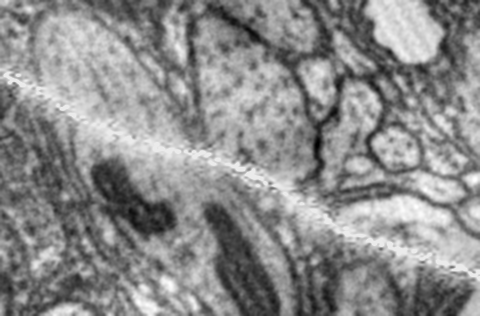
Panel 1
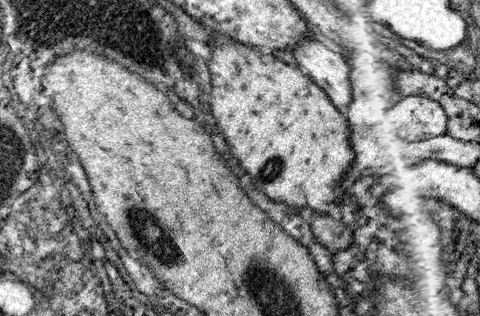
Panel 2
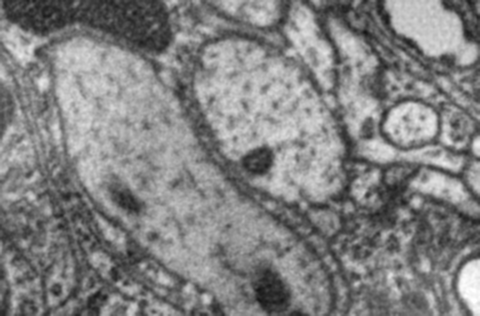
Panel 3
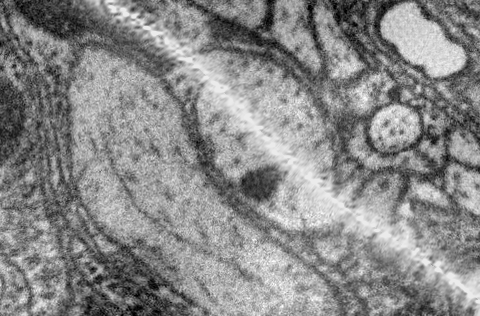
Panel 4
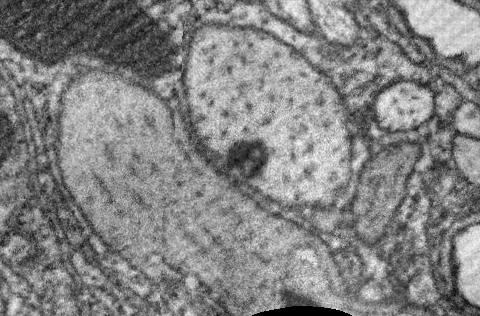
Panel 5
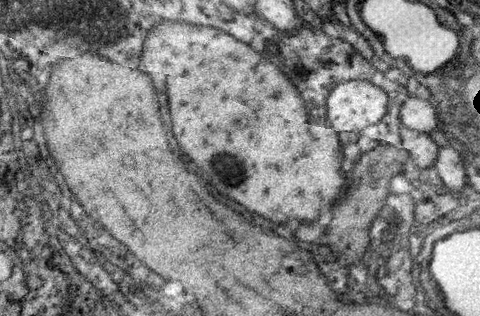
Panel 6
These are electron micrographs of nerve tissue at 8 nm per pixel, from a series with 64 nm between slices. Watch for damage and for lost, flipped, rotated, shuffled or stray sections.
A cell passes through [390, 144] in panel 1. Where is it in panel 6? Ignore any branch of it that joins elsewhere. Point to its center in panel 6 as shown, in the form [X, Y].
[352, 107]

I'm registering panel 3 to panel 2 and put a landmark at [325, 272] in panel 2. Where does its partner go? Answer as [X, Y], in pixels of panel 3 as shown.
[316, 255]

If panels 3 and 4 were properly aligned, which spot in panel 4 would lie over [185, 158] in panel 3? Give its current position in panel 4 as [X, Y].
[192, 174]

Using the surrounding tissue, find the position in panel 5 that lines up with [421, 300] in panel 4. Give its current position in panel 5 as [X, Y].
[405, 259]

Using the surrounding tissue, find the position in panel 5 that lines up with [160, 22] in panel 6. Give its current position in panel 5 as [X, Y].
[204, 26]

